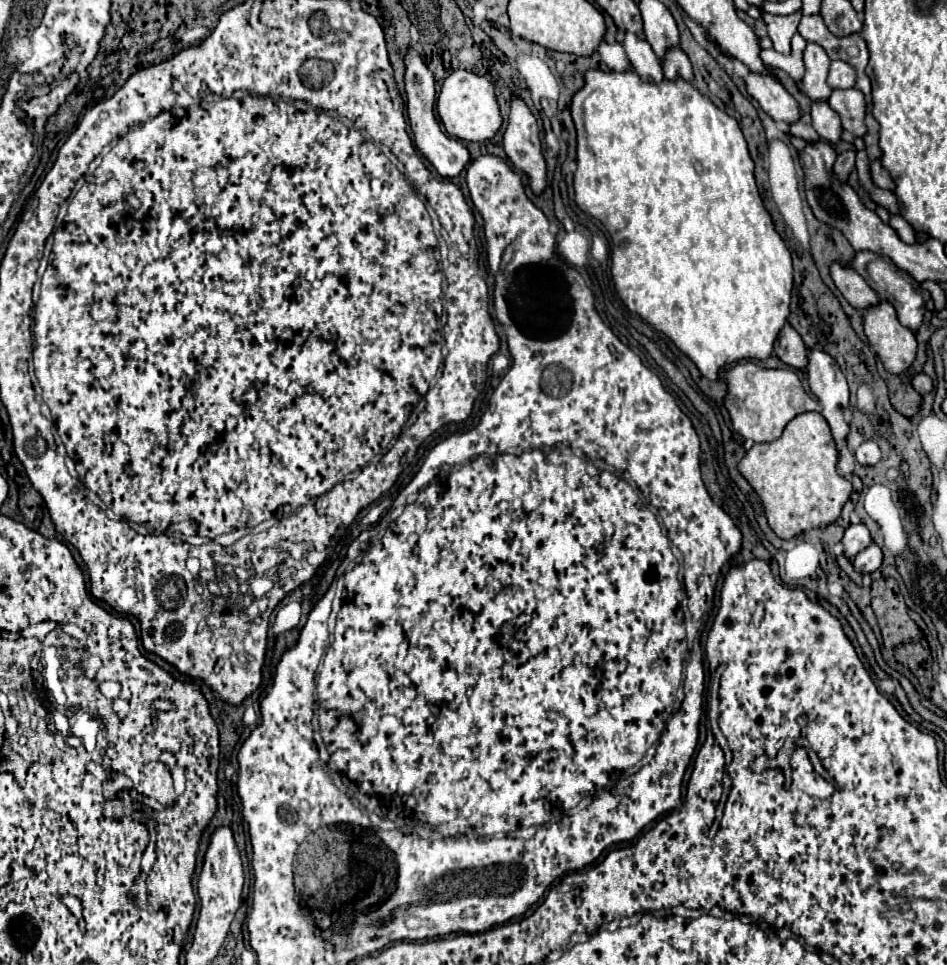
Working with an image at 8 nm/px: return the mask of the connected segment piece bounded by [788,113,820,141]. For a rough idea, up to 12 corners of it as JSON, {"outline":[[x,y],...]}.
{"outline":[[810,115],[788,125],[794,137],[804,141],[818,141],[818,133],[812,129]]}

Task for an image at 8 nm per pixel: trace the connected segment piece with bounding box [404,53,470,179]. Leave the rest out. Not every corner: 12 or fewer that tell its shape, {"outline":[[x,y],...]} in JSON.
{"outline":[[408,53],[406,105],[414,143],[440,177],[458,177],[468,149],[434,115],[434,79]]}

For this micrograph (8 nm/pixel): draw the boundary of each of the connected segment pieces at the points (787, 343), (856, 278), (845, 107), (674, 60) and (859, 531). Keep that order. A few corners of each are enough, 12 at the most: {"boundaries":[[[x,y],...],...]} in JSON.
{"boundaries":[[[784,325],[774,353],[794,369],[808,367],[802,337]],[[834,261],[830,275],[856,307],[878,303],[878,295],[852,267]],[[834,89],[828,105],[842,127],[856,137],[866,133],[864,93]],[[676,47],[666,53],[664,77],[694,81],[686,53]],[[864,523],[844,533],[844,555],[852,561],[872,543]]]}

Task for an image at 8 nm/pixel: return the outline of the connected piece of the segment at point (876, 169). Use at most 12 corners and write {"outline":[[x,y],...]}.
{"outline":[[878,159],[870,161],[876,187],[894,189],[894,181]]}

